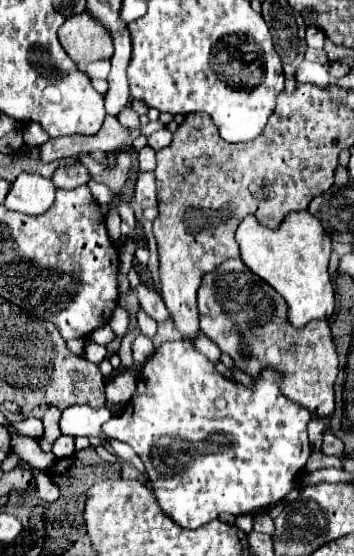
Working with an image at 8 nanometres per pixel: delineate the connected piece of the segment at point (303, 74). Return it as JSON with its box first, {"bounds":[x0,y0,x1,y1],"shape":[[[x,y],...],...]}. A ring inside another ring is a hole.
{"bounds":[296,63,330,89],"shape":[[[310,63],[306,67],[300,67],[296,71],[296,81],[298,83],[312,83],[316,87],[322,87],[326,89],[330,85],[330,75],[328,75],[328,69],[324,65],[318,65],[318,63]]]}

